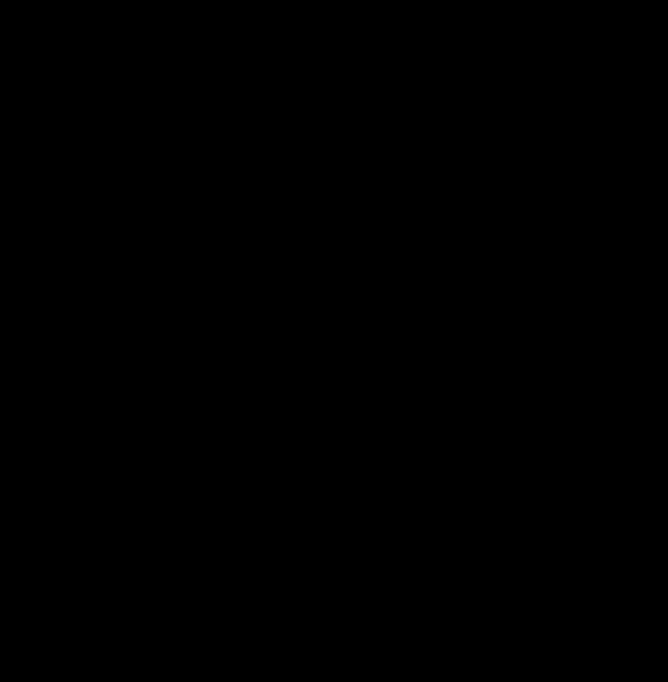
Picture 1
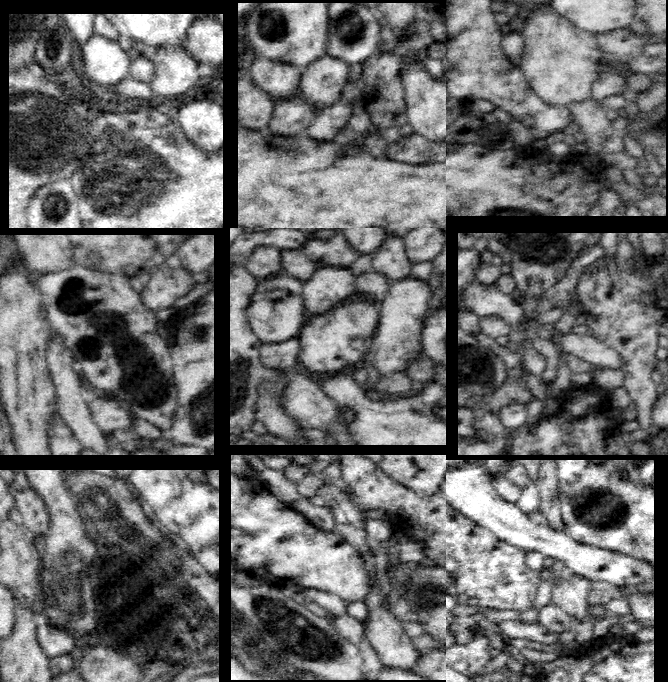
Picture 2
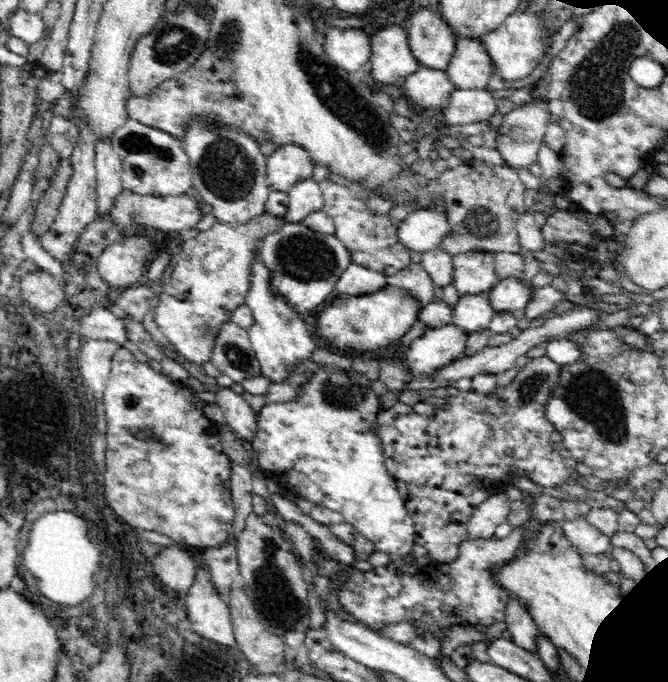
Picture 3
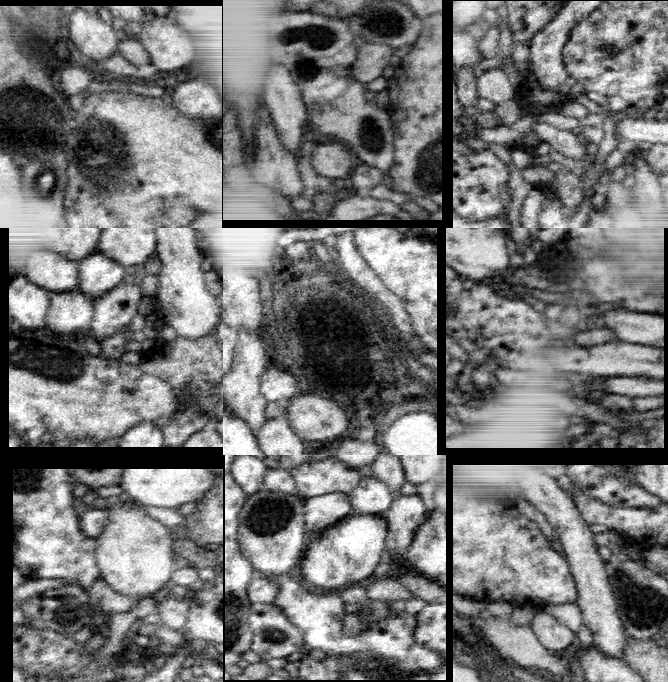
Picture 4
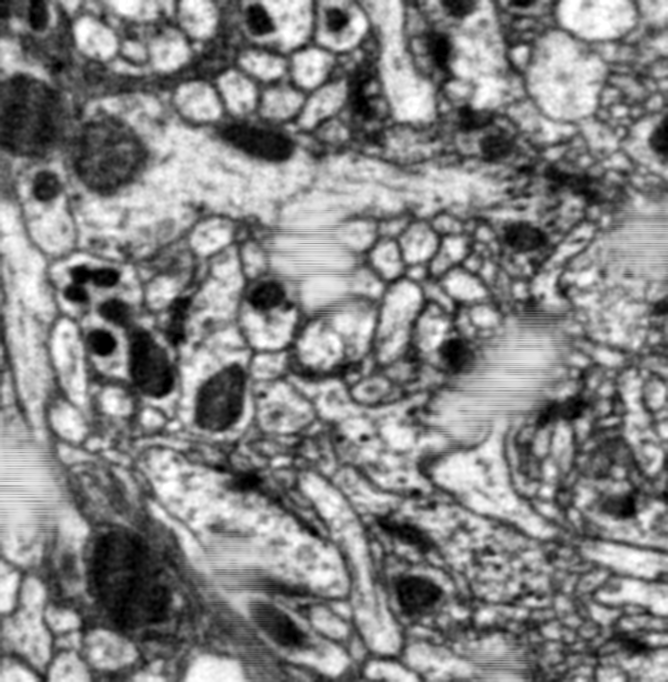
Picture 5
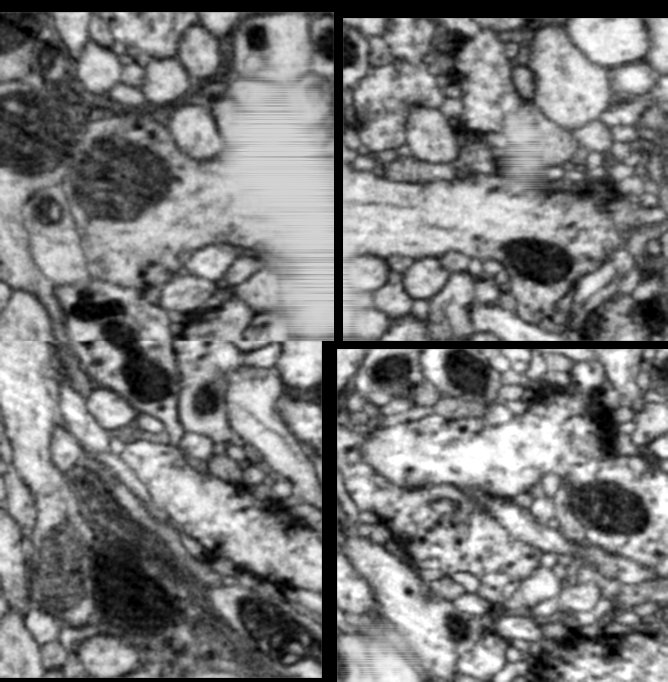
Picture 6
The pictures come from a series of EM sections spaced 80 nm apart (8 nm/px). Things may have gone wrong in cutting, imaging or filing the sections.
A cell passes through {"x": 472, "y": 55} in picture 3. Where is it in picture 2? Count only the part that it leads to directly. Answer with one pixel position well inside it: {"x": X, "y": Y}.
{"x": 322, "y": 83}

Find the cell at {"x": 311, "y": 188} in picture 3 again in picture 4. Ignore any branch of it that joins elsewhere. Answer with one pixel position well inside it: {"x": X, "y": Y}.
{"x": 249, "y": 471}

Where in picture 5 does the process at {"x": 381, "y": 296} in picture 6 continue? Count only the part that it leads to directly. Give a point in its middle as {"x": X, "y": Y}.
{"x": 385, "y": 257}

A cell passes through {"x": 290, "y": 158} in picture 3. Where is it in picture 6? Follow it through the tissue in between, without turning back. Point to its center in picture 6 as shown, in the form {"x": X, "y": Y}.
{"x": 212, "y": 263}

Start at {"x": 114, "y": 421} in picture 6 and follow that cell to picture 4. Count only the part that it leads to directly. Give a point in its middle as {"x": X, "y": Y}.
{"x": 331, "y": 160}

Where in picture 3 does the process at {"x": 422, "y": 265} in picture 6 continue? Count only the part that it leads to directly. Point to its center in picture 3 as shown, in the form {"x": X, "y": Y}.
{"x": 474, "y": 273}

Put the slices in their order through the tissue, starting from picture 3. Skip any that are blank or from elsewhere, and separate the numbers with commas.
3, 4, 5, 2, 6

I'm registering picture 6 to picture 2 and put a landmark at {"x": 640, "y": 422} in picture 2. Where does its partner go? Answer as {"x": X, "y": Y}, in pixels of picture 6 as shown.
{"x": 630, "y": 423}

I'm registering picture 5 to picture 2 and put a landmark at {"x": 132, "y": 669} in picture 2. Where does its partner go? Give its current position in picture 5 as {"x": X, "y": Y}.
{"x": 136, "y": 654}

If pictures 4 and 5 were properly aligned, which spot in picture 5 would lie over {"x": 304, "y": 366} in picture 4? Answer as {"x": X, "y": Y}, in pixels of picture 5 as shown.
{"x": 90, "y": 593}

